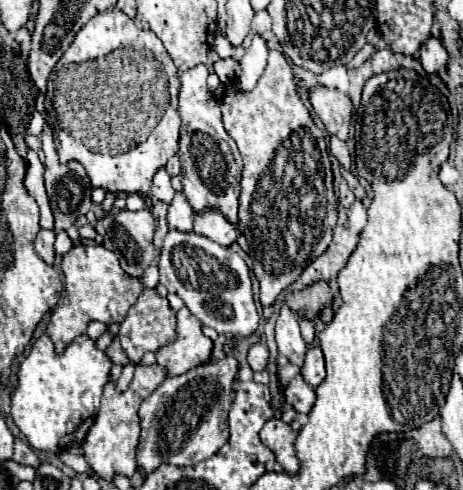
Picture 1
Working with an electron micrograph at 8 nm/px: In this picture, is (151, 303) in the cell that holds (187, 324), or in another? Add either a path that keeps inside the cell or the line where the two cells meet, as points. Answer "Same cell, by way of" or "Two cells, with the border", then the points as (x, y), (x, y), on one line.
Two cells, with the border (155, 353), (156, 350), (160, 348), (160, 346), (167, 345), (171, 343), (171, 341), (175, 340), (177, 326), (176, 313)

